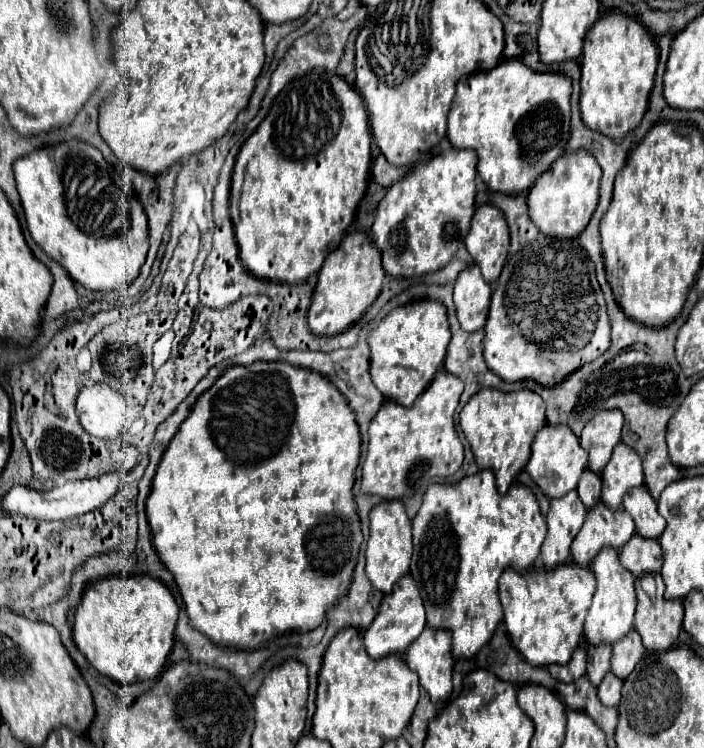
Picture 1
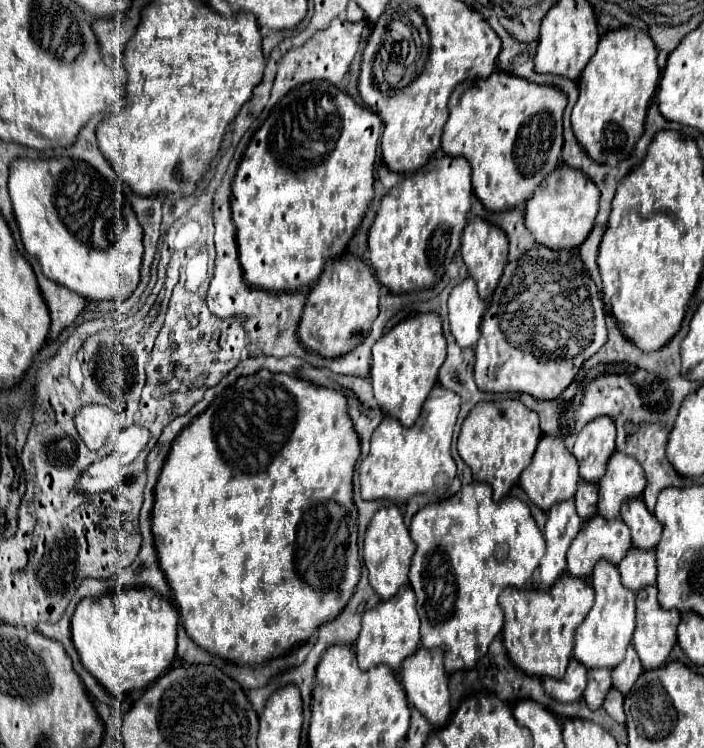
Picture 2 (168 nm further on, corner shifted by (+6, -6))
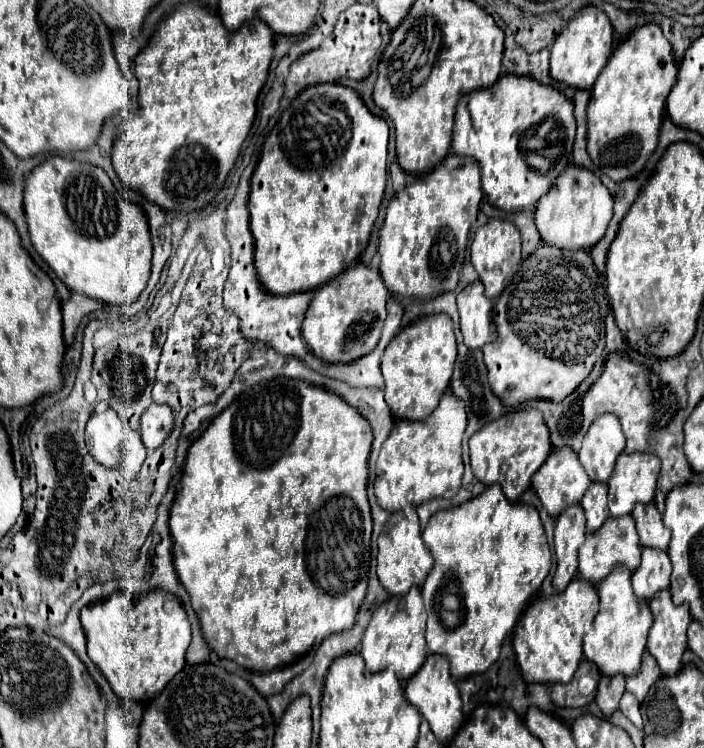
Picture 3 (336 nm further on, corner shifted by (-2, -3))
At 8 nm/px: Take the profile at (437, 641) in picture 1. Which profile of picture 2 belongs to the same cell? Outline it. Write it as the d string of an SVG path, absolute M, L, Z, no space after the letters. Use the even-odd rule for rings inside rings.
M419 648L415 656L409 656L403 666L401 666L401 684L405 688L407 700L411 706L415 706L423 718L431 724L433 728L443 728L449 722L451 716L451 704L449 704L449 686L447 686L447 674L443 670L443 652L439 650L425 650Z

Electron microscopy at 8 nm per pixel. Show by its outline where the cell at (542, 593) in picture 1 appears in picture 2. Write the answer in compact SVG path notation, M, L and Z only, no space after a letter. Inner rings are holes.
M563 574L555 586L547 590L517 590L507 588L501 594L501 606L505 612L503 644L513 664L527 676L553 676L565 674L573 654L575 630L587 616L593 604L593 588L587 580L575 580Z

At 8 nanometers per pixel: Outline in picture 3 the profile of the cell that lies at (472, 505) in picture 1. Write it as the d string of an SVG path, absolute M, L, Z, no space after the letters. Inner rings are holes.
M491 485L481 495L431 515L423 531L423 541L435 559L435 565L421 587L427 611L427 647L431 653L449 659L453 677L483 673L499 657L503 639L513 629L525 605L535 597L551 569L551 549L545 539L539 511L533 505L509 503L499 485Z

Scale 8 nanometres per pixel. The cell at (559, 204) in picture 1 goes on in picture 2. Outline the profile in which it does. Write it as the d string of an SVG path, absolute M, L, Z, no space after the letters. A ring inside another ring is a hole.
M561 164L559 168L555 168L555 172L551 172L551 176L547 176L547 180L543 180L543 184L539 184L531 200L527 200L525 226L541 246L555 250L577 248L595 226L597 212L599 188L595 186L595 182L577 168L567 168L567 164Z

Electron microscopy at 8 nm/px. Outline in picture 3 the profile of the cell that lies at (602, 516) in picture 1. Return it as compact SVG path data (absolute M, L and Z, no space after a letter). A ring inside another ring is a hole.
M631 515L609 517L603 523L603 529L589 533L585 543L579 547L579 575L593 585L603 581L603 577L607 577L607 573L613 569L613 565L623 563L627 565L629 571L635 571L639 567L639 561L641 561L641 545Z

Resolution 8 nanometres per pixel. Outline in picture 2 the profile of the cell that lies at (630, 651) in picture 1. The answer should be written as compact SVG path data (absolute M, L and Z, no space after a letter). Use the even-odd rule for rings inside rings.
M629 646L625 660L617 668L611 670L611 674L613 674L613 688L617 688L619 692L627 694L631 690L631 686L637 682L637 678L641 676L641 672L643 672L641 660L639 660L635 648Z

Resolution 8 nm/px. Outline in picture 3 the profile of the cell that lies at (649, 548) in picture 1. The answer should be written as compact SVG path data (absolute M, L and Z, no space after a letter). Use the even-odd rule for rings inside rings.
M645 547L641 553L641 565L633 573L633 589L641 599L651 599L657 591L669 587L671 561L665 551Z

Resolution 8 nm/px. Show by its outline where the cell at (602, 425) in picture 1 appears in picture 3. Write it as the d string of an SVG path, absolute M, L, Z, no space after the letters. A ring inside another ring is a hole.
M603 413L591 423L591 429L585 433L579 461L583 463L591 481L607 483L623 449L625 437L619 425L619 417Z

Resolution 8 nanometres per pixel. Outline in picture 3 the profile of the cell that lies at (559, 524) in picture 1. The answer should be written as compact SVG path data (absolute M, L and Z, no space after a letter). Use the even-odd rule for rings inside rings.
M579 505L567 507L555 523L555 591L563 591L577 575L577 549L585 541L585 517Z

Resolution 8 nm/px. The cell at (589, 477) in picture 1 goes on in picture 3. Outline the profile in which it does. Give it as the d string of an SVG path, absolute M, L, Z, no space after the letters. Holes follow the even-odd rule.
M591 483L581 499L581 507L587 517L587 533L597 531L609 517L607 509L607 483Z

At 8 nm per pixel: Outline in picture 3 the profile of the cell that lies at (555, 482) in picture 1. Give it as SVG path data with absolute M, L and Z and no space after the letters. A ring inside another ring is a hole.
M553 449L547 465L531 479L533 489L551 517L557 517L567 505L581 501L589 483L591 479L571 449Z

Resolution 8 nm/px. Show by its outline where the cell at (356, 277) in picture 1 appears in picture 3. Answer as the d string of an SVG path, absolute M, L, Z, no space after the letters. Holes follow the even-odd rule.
M353 265L339 277L315 291L315 297L305 313L303 337L315 357L325 363L351 363L367 355L379 341L381 327L385 321L385 305L389 291L377 269L369 265Z

